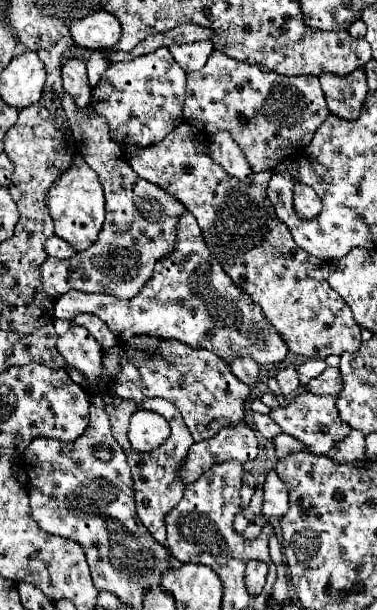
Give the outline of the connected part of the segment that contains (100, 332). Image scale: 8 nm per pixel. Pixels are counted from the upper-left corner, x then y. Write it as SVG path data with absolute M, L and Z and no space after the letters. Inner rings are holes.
M82 313L78 315L72 325L82 325L90 331L90 335L104 347L104 349L110 349L110 347L116 347L118 345L118 339L114 333L110 333L110 329L104 325L104 321L100 321L98 317L90 315L90 313Z

